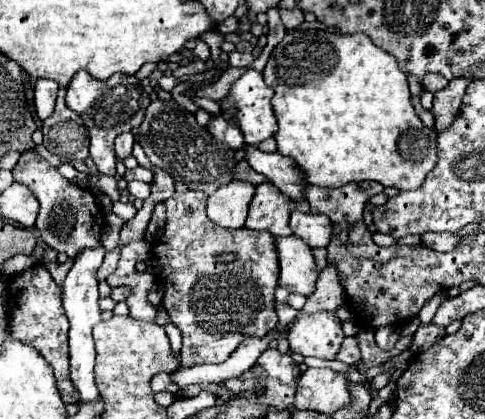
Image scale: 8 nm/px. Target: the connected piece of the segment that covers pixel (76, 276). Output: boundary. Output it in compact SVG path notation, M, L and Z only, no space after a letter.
M103 245L97 249L87 249L81 251L75 261L71 271L67 273L67 279L63 283L63 307L69 317L71 329L69 329L69 353L71 353L71 381L75 383L77 391L81 393L81 403L95 401L99 397L95 377L93 377L93 367L95 367L95 345L91 337L91 329L101 321L101 309L99 309L99 293L97 293L97 279L95 273L101 267L105 257Z

